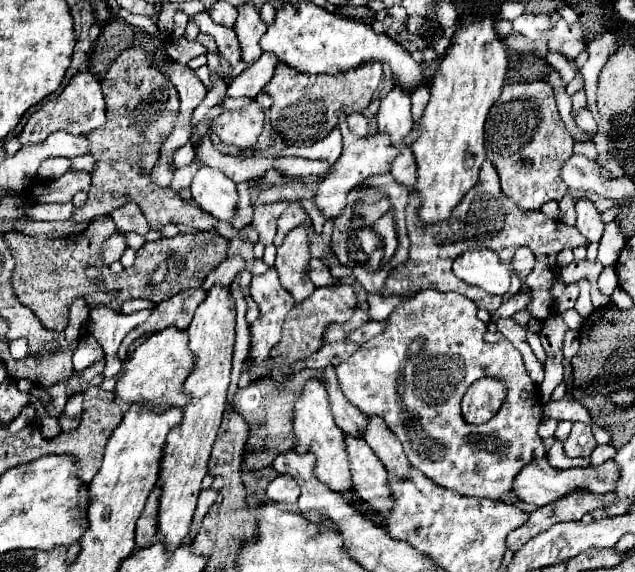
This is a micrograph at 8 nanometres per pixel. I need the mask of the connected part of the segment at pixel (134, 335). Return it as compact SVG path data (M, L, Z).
M184 289L176 295L172 295L170 299L162 301L160 305L156 305L156 309L152 311L152 315L148 317L146 323L138 325L136 329L132 329L120 343L118 349L118 359L122 361L128 355L128 347L142 337L142 333L154 331L154 329L164 329L164 327L176 327L180 331L184 331L188 327L188 313L196 311L196 305L200 305L200 301L204 301L206 291L204 289Z

